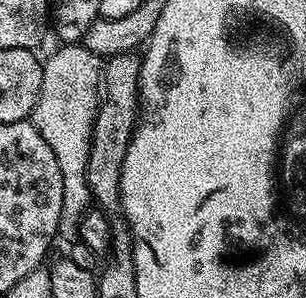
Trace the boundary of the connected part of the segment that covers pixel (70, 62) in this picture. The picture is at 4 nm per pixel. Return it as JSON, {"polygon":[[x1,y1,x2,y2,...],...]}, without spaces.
{"polygon":[[63,44,58,48,42,63,39,99,29,118,37,132,41,132,45,144,53,148,53,156,57,156,63,185,59,234,71,240,78,235,79,222,93,202,87,183,87,165,95,113,101,105,101,58,83,44]]}

